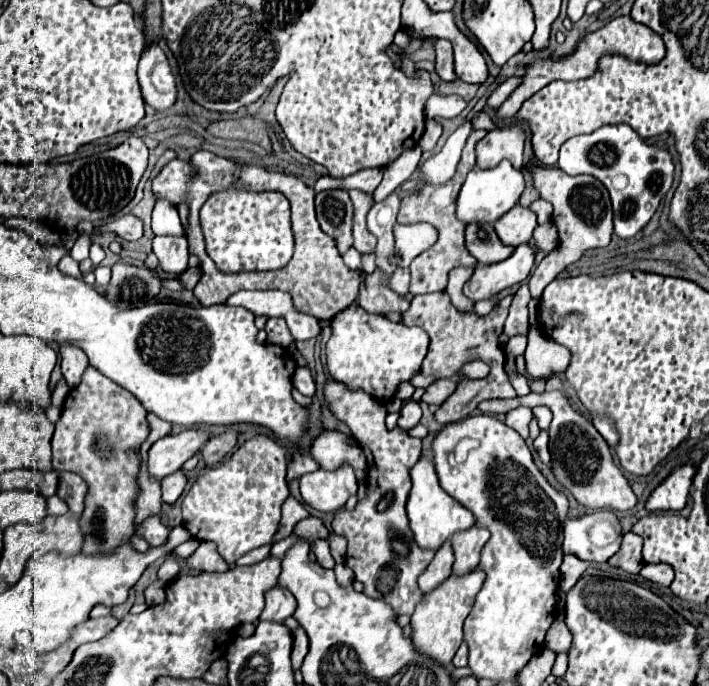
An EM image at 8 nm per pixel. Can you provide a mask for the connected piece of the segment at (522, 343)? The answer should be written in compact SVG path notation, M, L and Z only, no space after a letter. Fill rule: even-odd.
M514 336L506 344L506 352L510 356L514 356L514 358L520 356L520 354L524 354L524 350L526 350L526 336Z

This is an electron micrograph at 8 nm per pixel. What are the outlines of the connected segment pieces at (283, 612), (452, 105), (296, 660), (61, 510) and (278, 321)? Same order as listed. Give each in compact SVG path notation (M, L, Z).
M276 586L266 594L266 608L260 614L260 620L282 624L286 618L290 618L296 612L296 608L298 608L296 598L288 590Z
M432 94L426 102L426 118L454 118L466 108L466 100L458 94Z
M296 628L292 630L294 634L294 648L292 648L292 668L294 670L300 670L306 654L308 654L308 636L302 628Z
M50 496L50 498L48 498L46 512L48 512L48 514L54 514L54 516L60 516L60 514L66 514L68 508L66 508L66 504L64 504L58 496Z
M268 318L264 330L267 333L267 342L287 349L293 338L283 318Z

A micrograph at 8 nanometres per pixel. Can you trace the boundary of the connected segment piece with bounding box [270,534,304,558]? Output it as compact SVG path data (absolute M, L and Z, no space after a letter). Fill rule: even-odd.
M290 534L290 536L286 536L284 540L278 540L278 542L271 546L271 556L274 556L274 558L284 558L286 550L290 550L298 540L304 540L304 538L296 536L296 534Z

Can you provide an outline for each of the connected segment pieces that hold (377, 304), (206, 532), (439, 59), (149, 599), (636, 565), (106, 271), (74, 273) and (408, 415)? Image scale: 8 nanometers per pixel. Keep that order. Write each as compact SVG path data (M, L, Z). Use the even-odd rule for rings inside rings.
M376 268L372 274L362 272L358 304L372 314L403 313L410 307L408 300L404 300L400 294L396 294L394 290L390 290L390 286L382 282L380 268Z
M254 436L252 440L246 440L228 460L224 460L222 464L210 468L208 472L204 472L204 474L194 482L194 486L190 488L190 492L184 496L184 500L182 500L184 528L186 528L196 540L210 540L210 542L216 542L216 544L218 544L218 552L220 552L220 554L226 558L226 562L230 562L230 564L234 564L242 554L246 554L246 552L250 552L250 550L254 550L254 548L258 548L258 546L272 544L272 540L274 540L274 536L276 536L276 532L278 532L278 526L280 526L280 506L282 506L284 498L288 498L290 495L288 482L285 480L288 463L286 454L286 449L282 448L282 445L274 438L268 438L268 436Z
M440 40L436 44L436 72L442 80L454 80L454 64L452 64L452 44L448 40Z
M156 580L154 584L150 584L146 588L146 604L152 606L158 602L164 602L164 584L160 580Z
M632 532L624 534L620 550L608 560L608 564L614 566L614 568L624 570L628 574L638 574L640 568L642 568L642 564L644 564L642 562L642 554L640 554L640 546L642 546L640 536L632 534Z
M101 265L97 266L95 268L95 278L96 283L100 285L103 288L104 293L106 293L106 288L111 278L111 268Z
M64 256L64 258L60 260L58 268L60 272L64 272L64 274L68 274L68 276L72 276L72 278L82 280L82 272L80 272L80 268L78 268L78 262L74 262L70 256Z
M410 400L410 402L406 402L406 404L402 406L402 410L400 410L398 426L400 426L402 430L410 430L410 428L414 428L414 426L420 422L420 418L422 418L422 410L420 410L418 402Z

